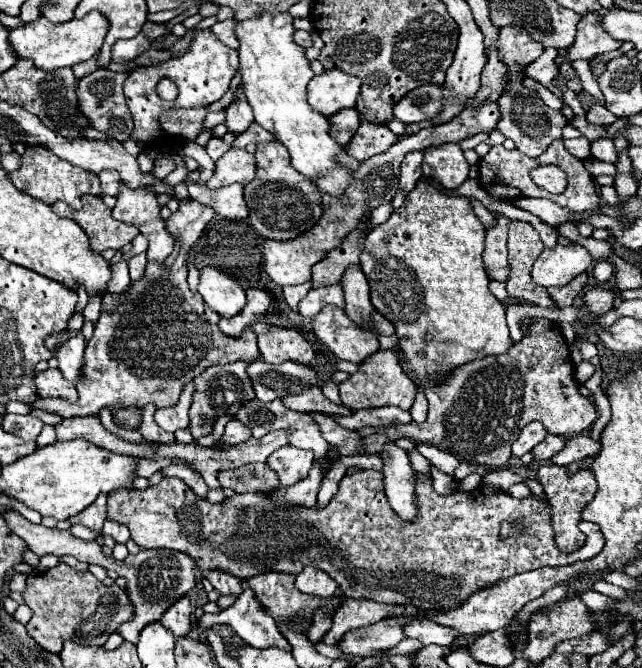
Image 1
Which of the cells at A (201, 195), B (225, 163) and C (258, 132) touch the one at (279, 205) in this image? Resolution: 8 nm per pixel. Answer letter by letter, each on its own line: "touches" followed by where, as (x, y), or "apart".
A: touches (245, 202)
B: touches (255, 172)
C: touches (266, 142)

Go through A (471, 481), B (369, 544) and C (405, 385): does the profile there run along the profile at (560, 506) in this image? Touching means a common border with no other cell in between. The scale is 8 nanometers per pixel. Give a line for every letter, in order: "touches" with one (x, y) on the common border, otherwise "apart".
A: apart
B: touches (554, 535)
C: apart

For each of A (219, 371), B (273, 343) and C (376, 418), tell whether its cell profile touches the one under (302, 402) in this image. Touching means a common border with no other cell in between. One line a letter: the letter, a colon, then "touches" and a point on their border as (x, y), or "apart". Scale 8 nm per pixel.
A: apart
B: apart
C: touches (343, 415)

